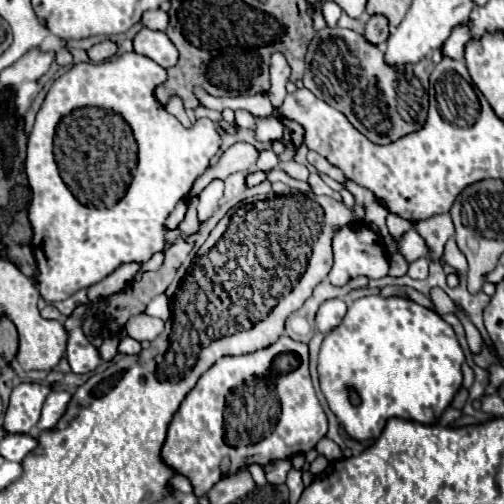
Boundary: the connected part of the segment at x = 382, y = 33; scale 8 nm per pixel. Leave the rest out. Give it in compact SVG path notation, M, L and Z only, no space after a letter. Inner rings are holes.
M371 16L365 24L365 30L363 30L365 38L371 42L371 44L383 44L389 36L389 28L387 28L387 18L385 16Z

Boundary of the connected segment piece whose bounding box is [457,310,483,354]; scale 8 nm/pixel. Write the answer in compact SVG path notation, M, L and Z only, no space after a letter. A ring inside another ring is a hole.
M459 310L457 316L459 316L459 320L461 320L463 326L465 326L465 334L467 334L467 342L469 342L471 352L473 352L473 354L481 354L481 350L483 350L483 338L481 338L479 330L473 326L473 322L465 316L463 310Z

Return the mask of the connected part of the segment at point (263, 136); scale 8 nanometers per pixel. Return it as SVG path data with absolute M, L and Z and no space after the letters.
M257 120L257 128L255 128L255 134L257 134L257 140L259 142L267 142L267 140L281 140L285 132L285 124L281 120Z

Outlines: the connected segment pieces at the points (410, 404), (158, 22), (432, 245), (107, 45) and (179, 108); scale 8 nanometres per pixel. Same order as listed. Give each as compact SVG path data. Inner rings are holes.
M365 296L355 300L343 322L325 336L319 352L319 382L345 432L363 442L379 438L389 418L437 424L461 388L463 360L453 328L433 310L405 298ZM349 386L361 394L359 406L349 402Z
M151 10L143 14L141 22L151 30L165 30L169 26L169 14L165 10Z
M437 214L437 216L431 216L429 220L415 222L415 228L417 228L419 236L425 240L427 248L429 248L429 260L439 262L443 258L445 242L455 232L451 216L449 214Z
M103 40L99 44L95 44L93 48L89 48L89 58L93 62L105 62L109 58L113 58L117 54L117 46L111 40Z
M171 98L169 100L169 104L165 106L165 110L169 112L169 114L173 114L185 128L189 128L191 126L191 122L189 122L189 118L187 118L187 114L185 114L185 108L183 108L183 102L179 100L179 98Z

